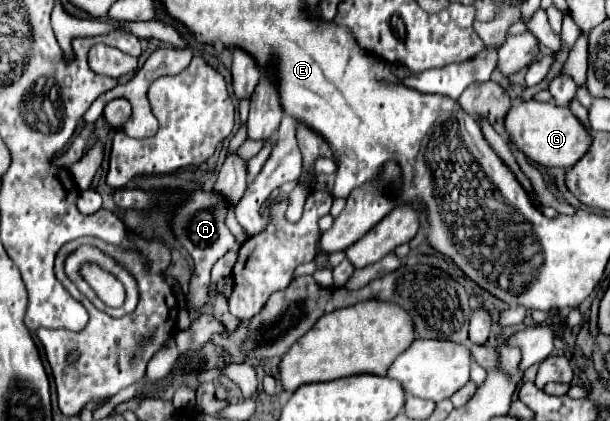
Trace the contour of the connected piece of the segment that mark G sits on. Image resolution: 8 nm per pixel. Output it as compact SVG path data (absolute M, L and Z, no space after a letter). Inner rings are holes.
M538 100L520 102L512 106L506 116L506 132L512 136L512 142L526 154L526 158L544 164L544 166L562 166L572 168L584 152L592 146L592 136L584 122L580 122L570 108L560 108L552 102L542 104Z

